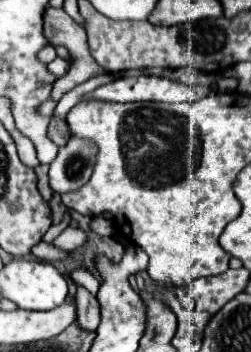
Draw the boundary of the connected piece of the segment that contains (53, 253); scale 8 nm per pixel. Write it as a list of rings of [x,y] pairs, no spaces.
[[[38,242],[34,248],[32,248],[32,254],[40,260],[48,260],[48,262],[54,262],[54,260],[66,260],[70,256],[70,252],[54,246],[54,244],[46,244],[46,242]]]

